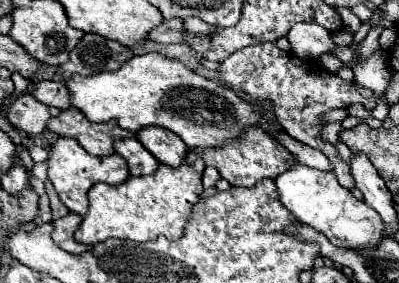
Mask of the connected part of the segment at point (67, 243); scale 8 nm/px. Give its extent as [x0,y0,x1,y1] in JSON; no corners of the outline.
[52,213,92,255]

